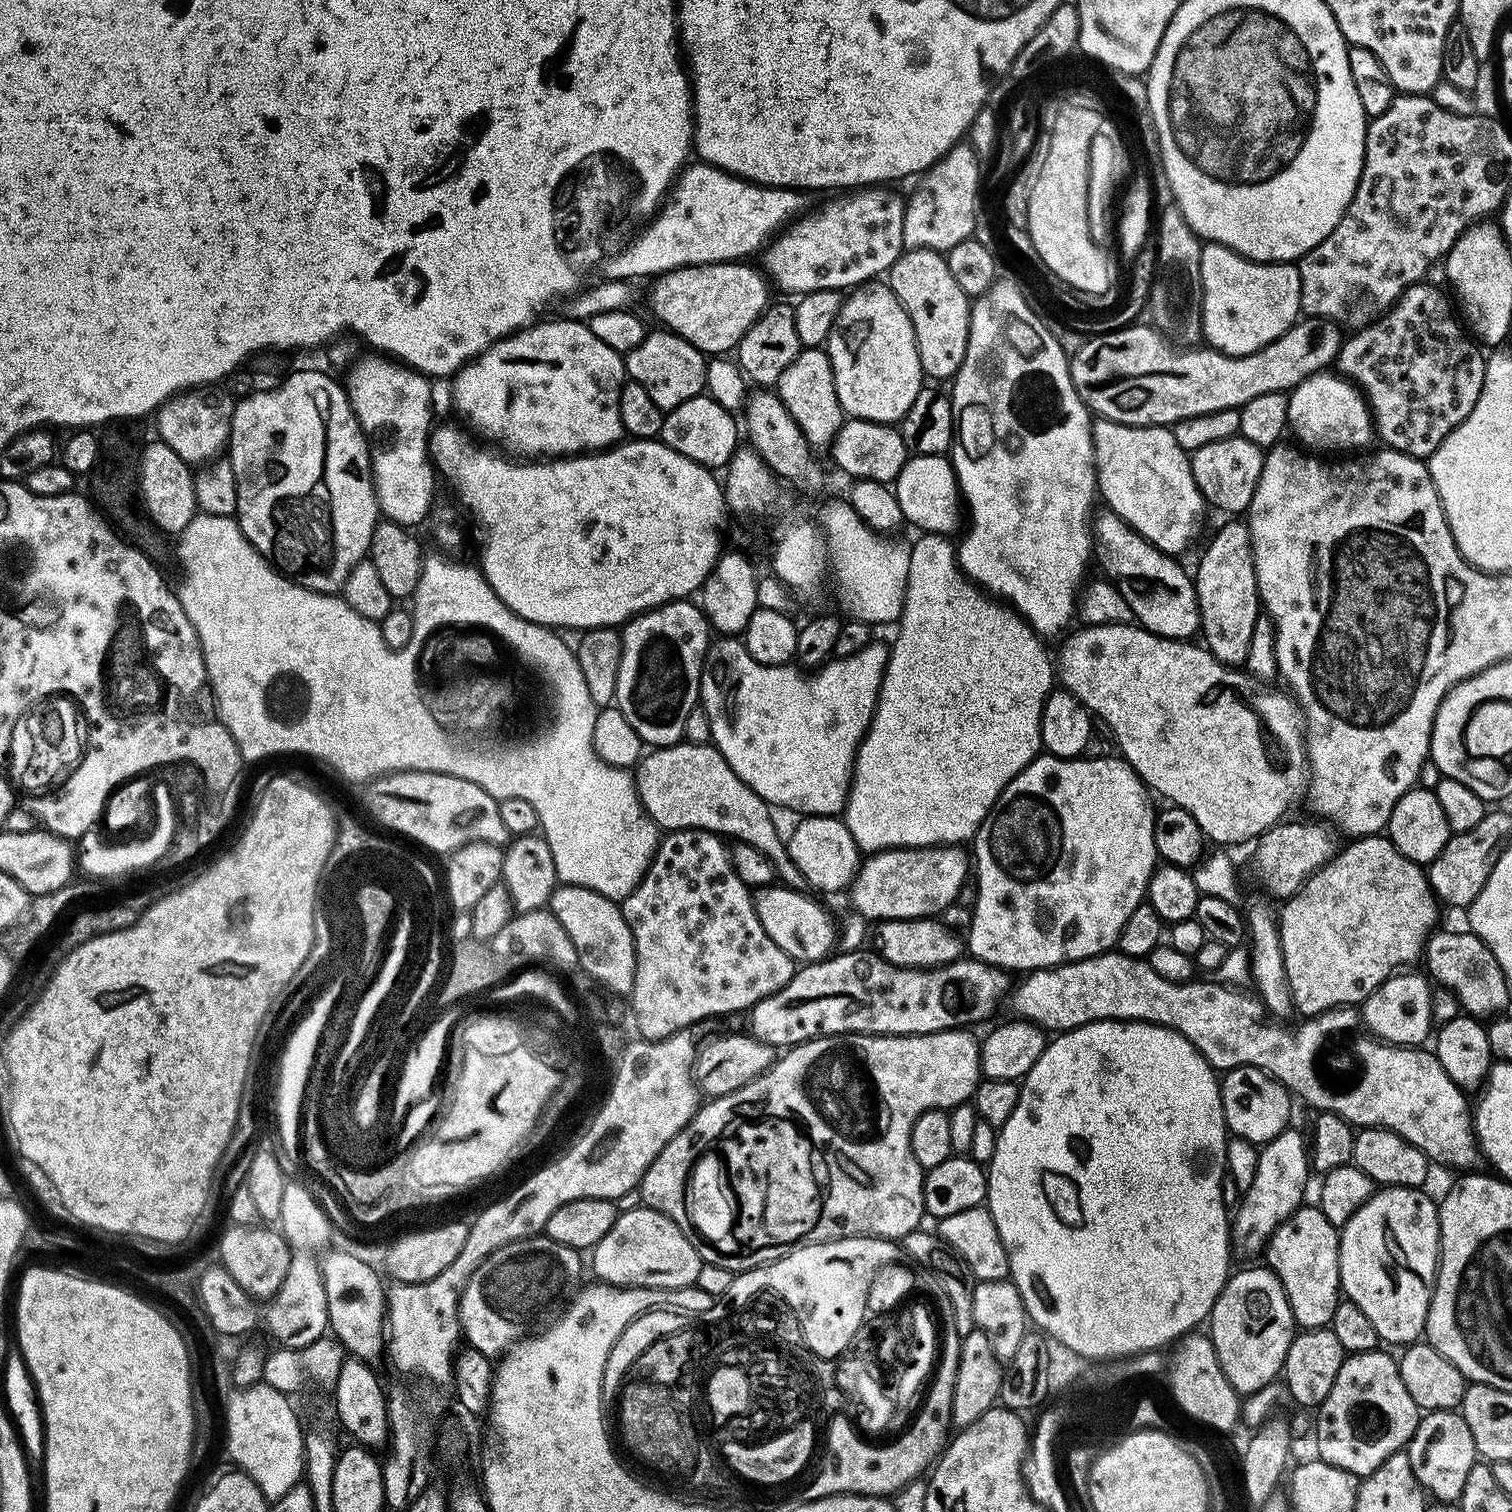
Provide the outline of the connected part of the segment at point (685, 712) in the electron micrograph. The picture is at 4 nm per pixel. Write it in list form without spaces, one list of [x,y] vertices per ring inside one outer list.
[[[688,598],[674,600],[651,612],[641,612],[619,633],[621,661],[614,704],[626,714],[626,722],[638,730],[645,745],[653,749],[681,743],[686,718],[700,704],[700,679],[710,643],[710,625],[701,605],[692,602]]]

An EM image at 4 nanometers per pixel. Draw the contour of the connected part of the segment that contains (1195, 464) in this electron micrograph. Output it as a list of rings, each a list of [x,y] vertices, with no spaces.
[[[1241,434],[1222,438],[1222,442],[1210,442],[1210,446],[1202,446],[1191,453],[1194,482],[1211,507],[1213,504],[1224,512],[1232,512],[1228,514],[1247,513],[1252,507],[1254,490],[1258,490],[1258,478],[1262,478],[1265,455],[1263,447],[1248,441]]]

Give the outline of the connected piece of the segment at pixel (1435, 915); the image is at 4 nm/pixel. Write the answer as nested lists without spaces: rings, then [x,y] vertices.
[[[1387,835],[1362,836],[1349,844],[1352,845],[1345,852],[1344,849],[1337,851],[1328,864],[1313,873],[1292,897],[1283,901],[1284,909],[1278,912],[1285,977],[1295,1011],[1304,1018],[1321,1016],[1334,1008],[1363,1005],[1364,999],[1392,975],[1405,966],[1415,965],[1412,963],[1419,956],[1421,959],[1442,911],[1432,892],[1427,871],[1403,856]]]

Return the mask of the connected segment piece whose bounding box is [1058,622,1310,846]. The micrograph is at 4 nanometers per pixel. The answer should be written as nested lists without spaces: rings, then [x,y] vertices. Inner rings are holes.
[[[1132,622],[1080,626],[1073,636],[1067,636],[1063,637],[1065,640],[1064,645],[1060,648],[1060,660],[1058,656],[1058,680],[1059,683],[1060,680],[1064,683],[1061,684],[1063,691],[1077,696],[1088,707],[1088,711],[1092,713],[1093,717],[1100,719],[1101,716],[1108,723],[1108,728],[1112,731],[1117,746],[1120,747],[1119,755],[1124,763],[1130,765],[1140,775],[1141,780],[1157,797],[1159,797],[1158,795],[1165,796],[1169,805],[1186,810],[1186,814],[1190,814],[1190,818],[1194,818],[1194,822],[1198,822],[1205,837],[1211,843],[1213,840],[1213,845],[1228,846],[1226,844],[1244,844],[1247,840],[1255,841],[1264,832],[1281,823],[1288,816],[1286,815],[1288,811],[1293,811],[1297,807],[1297,804],[1292,801],[1292,780],[1296,780],[1296,788],[1303,788],[1307,791],[1310,769],[1306,733],[1300,709],[1291,695],[1279,696],[1276,692],[1263,692],[1260,689],[1263,687],[1257,686],[1247,671],[1236,666],[1219,664],[1212,657],[1212,653],[1199,643],[1155,636],[1154,633],[1148,632]],[[1264,728],[1268,732],[1280,732],[1284,728],[1284,737],[1280,740],[1281,746],[1284,747],[1284,768],[1275,768],[1272,765],[1272,760],[1268,757],[1268,736],[1264,733]]]

